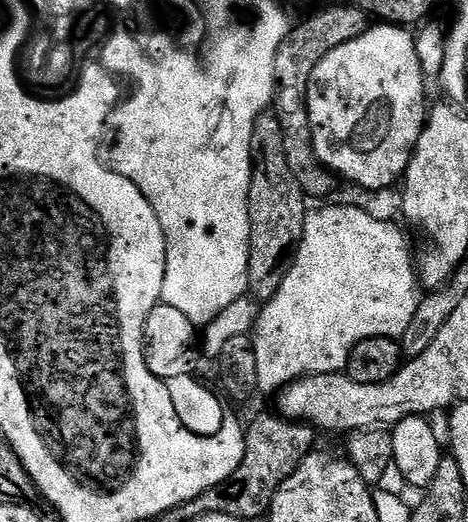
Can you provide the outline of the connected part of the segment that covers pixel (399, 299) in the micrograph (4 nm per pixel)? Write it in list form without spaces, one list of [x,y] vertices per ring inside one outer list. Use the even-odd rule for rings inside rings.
[[[326,204],[320,211],[312,211],[307,213],[306,223],[304,224],[304,236],[302,243],[298,246],[298,255],[294,258],[292,268],[288,272],[288,276],[284,276],[284,284],[280,284],[280,288],[276,292],[276,296],[272,296],[270,301],[261,307],[258,321],[255,322],[252,331],[254,339],[254,347],[256,348],[256,368],[258,369],[258,388],[264,395],[277,395],[295,382],[298,378],[305,378],[308,374],[337,374],[345,371],[348,364],[350,353],[356,344],[369,338],[393,338],[401,339],[402,333],[408,328],[408,324],[412,324],[412,320],[416,316],[416,308],[420,301],[420,274],[416,269],[416,258],[410,255],[410,242],[402,235],[401,225],[393,222],[385,222],[384,220],[376,220],[373,216],[368,216],[360,208],[342,207],[335,204]]]

